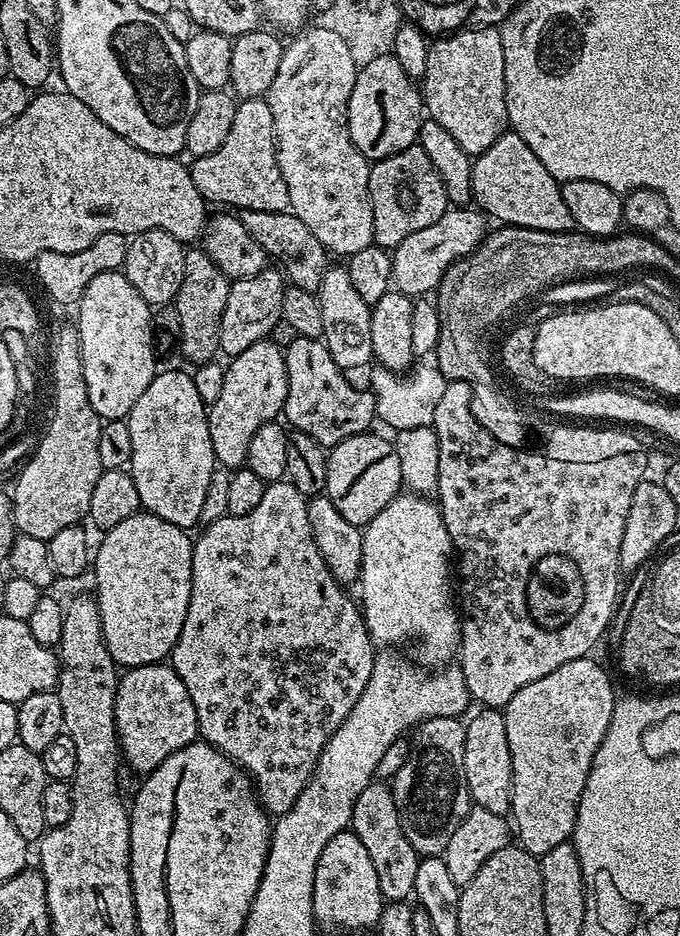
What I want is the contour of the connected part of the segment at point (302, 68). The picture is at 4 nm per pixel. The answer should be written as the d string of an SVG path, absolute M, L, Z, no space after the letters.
M323 26L311 28L292 38L297 40L287 41L282 62L278 62L278 74L274 74L266 99L270 114L274 114L276 157L290 194L290 211L307 225L329 254L347 258L374 244L374 214L368 189L370 161L354 146L348 129L348 103L354 90L358 65L350 54L350 46L334 34L334 30Z

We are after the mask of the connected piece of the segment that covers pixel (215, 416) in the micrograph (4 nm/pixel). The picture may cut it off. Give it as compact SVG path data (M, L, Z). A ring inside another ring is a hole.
M275 339L259 340L242 354L227 361L224 373L226 379L218 402L208 408L210 446L216 455L219 467L235 470L245 467L246 450L254 439L258 426L273 423L283 413L288 393L288 375L284 361L284 348L275 344Z

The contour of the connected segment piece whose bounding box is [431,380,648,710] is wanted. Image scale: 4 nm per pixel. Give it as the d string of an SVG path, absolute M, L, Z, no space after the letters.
M450 380L443 391L442 399L435 407L431 425L438 438L438 478L435 495L440 496L438 507L452 539L455 559L458 561L458 600L462 605L458 666L462 670L469 697L475 703L477 700L477 705L503 710L510 698L514 698L514 694L522 690L522 686L530 686L530 682L546 678L550 670L558 670L558 666L566 662L585 659L591 653L588 651L599 642L600 635L607 630L608 623L616 612L616 599L620 596L622 530L626 530L626 514L630 514L634 490L640 485L640 481L645 479L644 467L647 466L648 460L640 450L635 450L615 455L614 458L600 459L598 462L581 463L566 461L553 454L543 456L540 452L528 452L532 450L527 447L504 445L476 420L471 410L472 393L471 386L466 382Z

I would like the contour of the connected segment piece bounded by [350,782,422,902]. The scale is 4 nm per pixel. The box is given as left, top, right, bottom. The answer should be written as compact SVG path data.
M373 782L358 794L354 802L354 814L350 831L366 846L374 871L378 873L378 886L385 901L407 901L414 893L414 878L418 875L421 856L410 846L410 838L402 834L402 822L398 818L398 806L394 802L391 787L384 782Z

